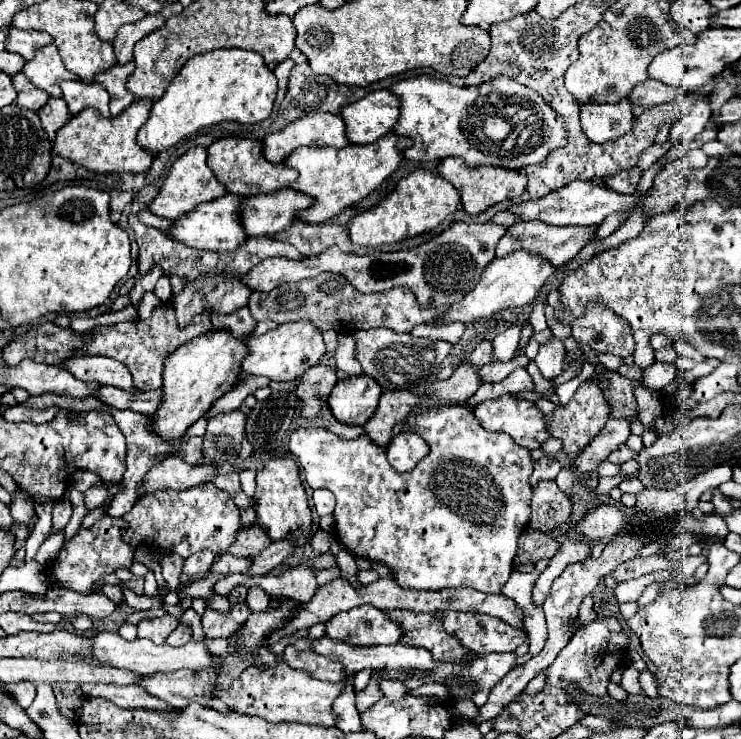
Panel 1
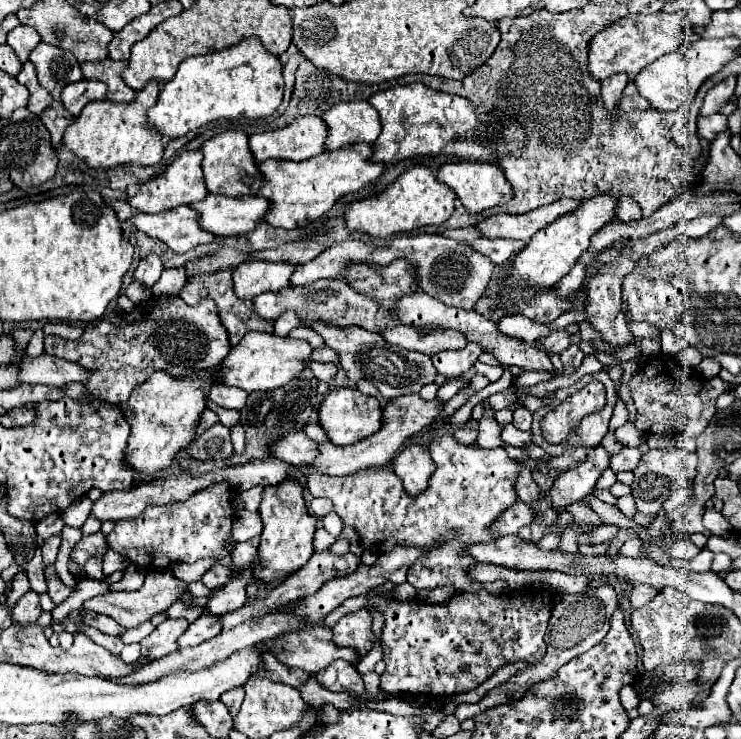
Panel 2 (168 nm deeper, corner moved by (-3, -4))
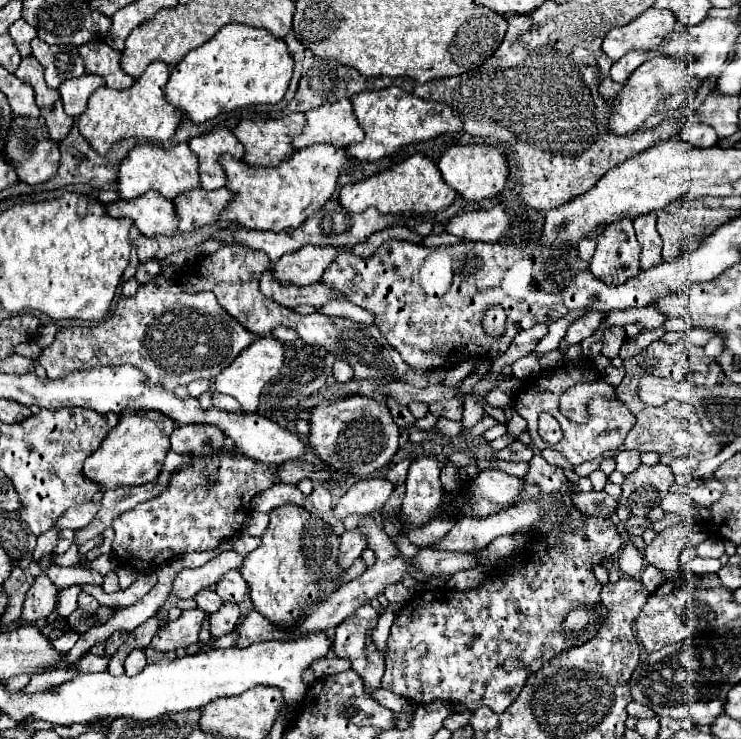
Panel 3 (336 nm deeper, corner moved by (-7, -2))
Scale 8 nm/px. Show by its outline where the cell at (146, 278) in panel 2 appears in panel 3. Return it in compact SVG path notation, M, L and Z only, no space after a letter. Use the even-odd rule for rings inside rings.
M140 235L138 241L136 241L136 247L138 247L138 259L140 259L140 263L146 263L146 261L150 261L150 259L156 257L158 243L156 243L154 237Z

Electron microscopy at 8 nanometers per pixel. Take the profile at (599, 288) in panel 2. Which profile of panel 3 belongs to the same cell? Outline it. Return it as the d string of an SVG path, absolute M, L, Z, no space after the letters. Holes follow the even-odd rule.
M622 219L598 237L590 271L606 285L622 285L640 273L640 253L642 245L634 235L632 219Z

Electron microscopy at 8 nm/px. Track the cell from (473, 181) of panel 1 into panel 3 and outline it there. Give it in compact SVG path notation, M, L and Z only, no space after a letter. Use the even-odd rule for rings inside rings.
M454 145L442 155L438 169L446 185L450 185L466 201L482 201L482 199L498 197L508 179L508 163L506 163L504 151L494 147L490 149L490 147L478 147L478 145L464 145L464 147Z

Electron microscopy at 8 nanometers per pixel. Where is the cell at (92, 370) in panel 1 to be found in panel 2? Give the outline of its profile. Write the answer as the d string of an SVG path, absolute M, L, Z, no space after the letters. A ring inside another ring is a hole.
M42 353L36 359L24 355L18 363L18 369L20 369L18 375L20 383L44 383L56 387L62 387L72 381L84 381L90 375L90 371L82 369L80 365L62 361L58 357L50 357L46 353Z

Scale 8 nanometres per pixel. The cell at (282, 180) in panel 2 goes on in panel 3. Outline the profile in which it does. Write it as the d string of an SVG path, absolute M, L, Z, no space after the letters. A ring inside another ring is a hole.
M318 145L298 149L290 161L278 167L256 167L232 157L222 157L222 167L228 175L228 189L236 193L230 209L222 213L222 221L236 221L240 225L250 223L246 229L284 231L300 227L312 213L316 213L334 193L338 175L352 167L352 157L344 147Z

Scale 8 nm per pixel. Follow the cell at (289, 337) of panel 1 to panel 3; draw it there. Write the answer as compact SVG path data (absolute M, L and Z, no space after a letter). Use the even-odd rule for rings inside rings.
M266 335L266 337L258 337L254 341L254 345L246 347L218 377L216 377L216 391L218 393L226 393L226 395L232 395L238 399L238 403L242 405L242 409L246 413L254 413L256 411L256 397L260 395L260 391L264 389L264 385L274 379L282 365L284 365L284 353L286 353L286 345L272 337L272 335Z

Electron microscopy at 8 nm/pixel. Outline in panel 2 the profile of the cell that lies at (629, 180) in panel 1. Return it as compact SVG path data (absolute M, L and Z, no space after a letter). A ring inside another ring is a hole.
M622 195L622 197L618 199L618 209L616 209L616 211L618 211L618 219L624 221L624 223L642 219L642 209L640 209L640 205L638 205L634 199L630 199L628 195Z

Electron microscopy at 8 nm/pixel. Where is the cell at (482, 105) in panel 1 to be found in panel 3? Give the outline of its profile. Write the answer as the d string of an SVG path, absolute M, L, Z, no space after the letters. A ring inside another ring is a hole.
M396 85L380 91L360 93L358 97L352 97L352 105L366 137L362 143L348 145L346 151L360 161L380 161L404 145L430 141L440 137L442 133L464 133L464 123L458 121L450 105L436 101L422 101L422 97L414 97L412 93Z

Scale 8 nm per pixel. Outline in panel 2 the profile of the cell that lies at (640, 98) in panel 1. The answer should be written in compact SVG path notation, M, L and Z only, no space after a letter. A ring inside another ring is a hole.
M628 83L622 99L618 101L618 109L620 111L632 111L632 109L650 109L650 103L646 99L642 99L634 87L634 83Z

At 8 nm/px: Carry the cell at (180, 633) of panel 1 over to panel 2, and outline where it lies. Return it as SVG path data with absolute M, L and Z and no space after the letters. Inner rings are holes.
M206 613L200 619L196 619L194 623L190 623L188 631L178 639L178 645L194 647L194 645L200 645L200 643L216 637L220 631L222 631L222 625L218 623L218 617L212 613Z

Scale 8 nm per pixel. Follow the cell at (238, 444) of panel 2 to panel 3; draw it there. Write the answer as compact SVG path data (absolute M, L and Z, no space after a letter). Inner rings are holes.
M214 391L212 397L214 397L214 407L218 407L218 409L226 409L226 411L230 411L230 413L244 413L242 407L234 401L234 397L220 395L218 391Z

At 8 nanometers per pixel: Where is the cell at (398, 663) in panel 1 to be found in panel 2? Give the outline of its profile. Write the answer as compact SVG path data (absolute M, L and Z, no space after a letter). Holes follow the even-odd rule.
M326 625L310 627L310 631L294 631L270 639L264 643L280 663L288 667L300 667L312 675L326 669L332 661L344 659L358 663L358 653L352 647L338 647L332 641L332 629Z

